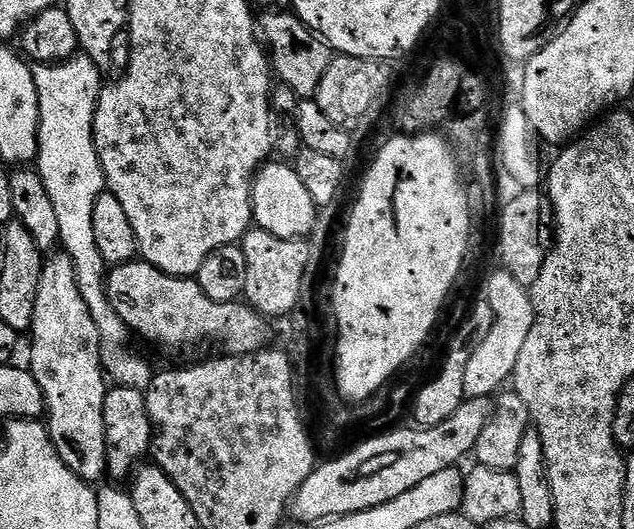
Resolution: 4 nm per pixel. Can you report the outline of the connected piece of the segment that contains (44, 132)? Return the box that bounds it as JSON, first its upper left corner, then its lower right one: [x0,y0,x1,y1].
[32,53,154,391]

